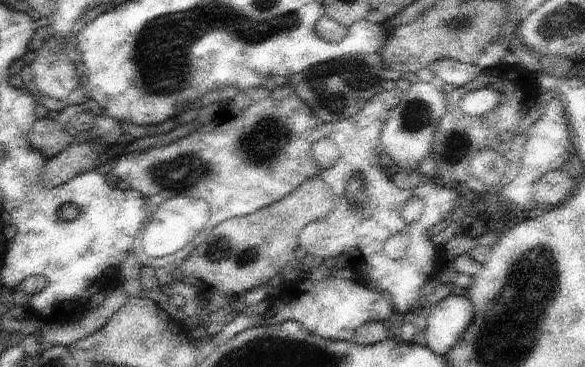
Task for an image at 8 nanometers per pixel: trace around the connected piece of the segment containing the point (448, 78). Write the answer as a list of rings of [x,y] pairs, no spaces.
[[[440,59],[432,63],[429,69],[434,71],[437,82],[445,82],[456,86],[468,85],[470,81],[478,79],[484,69],[476,67],[475,63],[462,63],[456,59]]]

